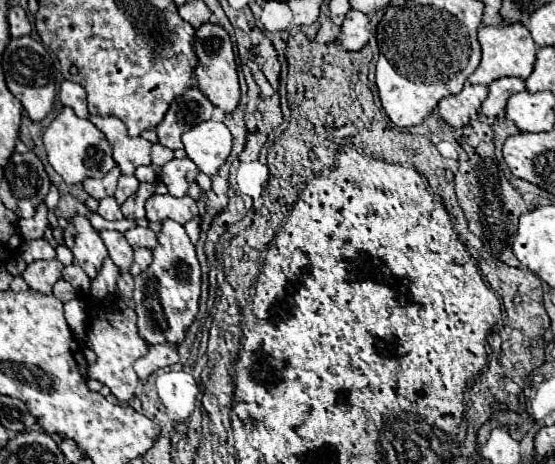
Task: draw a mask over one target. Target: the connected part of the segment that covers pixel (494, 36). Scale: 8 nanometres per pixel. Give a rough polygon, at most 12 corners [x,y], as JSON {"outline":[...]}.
{"outline":[[523,24],[481,26],[469,84],[527,78],[537,46]]}

